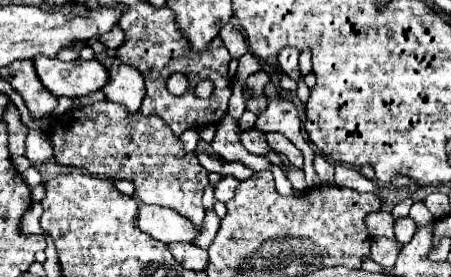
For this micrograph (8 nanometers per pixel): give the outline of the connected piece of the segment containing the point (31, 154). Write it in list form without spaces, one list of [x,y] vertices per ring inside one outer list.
[[[37,129],[29,131],[25,157],[31,163],[43,163],[43,161],[49,161],[53,157],[53,145],[51,145],[49,137],[43,131],[37,131]]]

